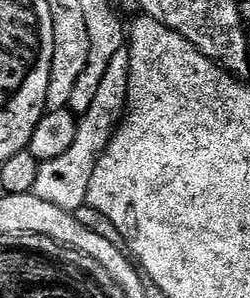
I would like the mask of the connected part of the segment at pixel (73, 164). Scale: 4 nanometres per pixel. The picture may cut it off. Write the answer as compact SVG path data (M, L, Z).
M123 46L113 55L103 79L97 88L94 100L89 109L80 114L73 145L61 157L42 162L38 169L34 194L63 210L75 212L85 205L88 197L89 180L99 156L107 149L116 128L125 115L128 95L129 51Z

